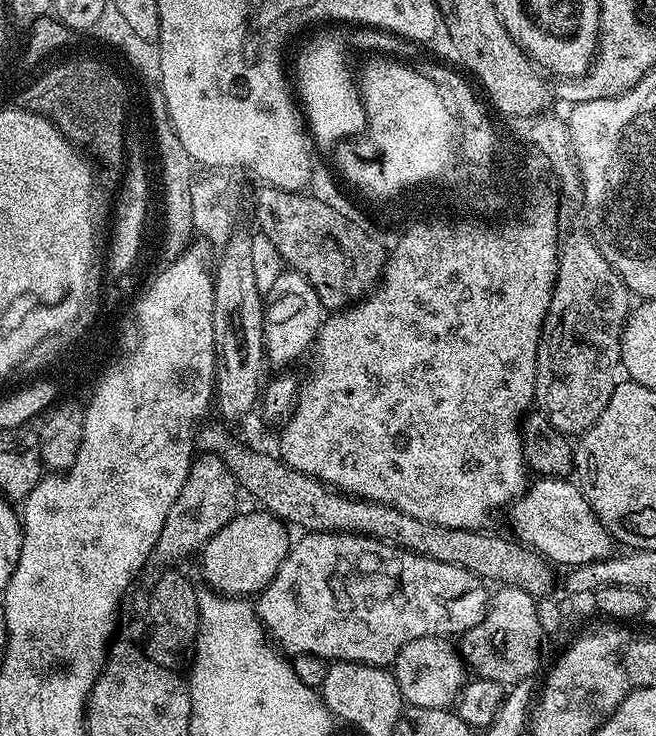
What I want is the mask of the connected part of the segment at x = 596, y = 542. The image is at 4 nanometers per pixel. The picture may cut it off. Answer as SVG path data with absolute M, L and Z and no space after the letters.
M555 476L533 479L525 488L524 494L512 501L508 514L508 520L512 523L511 535L528 548L540 553L545 560L553 565L589 564L590 562L607 560L609 556L613 555L614 541L611 534L602 526L602 522L596 517L594 510L590 510L583 492L571 479Z

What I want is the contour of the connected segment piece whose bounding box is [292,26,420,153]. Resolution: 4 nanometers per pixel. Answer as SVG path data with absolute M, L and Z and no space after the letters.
M324 26L315 29L310 34L313 35L301 46L296 56L294 74L292 73L309 137L318 152L320 150L328 153L331 153L341 141L358 136L367 127L364 102L360 96L359 83L357 82L355 71L353 70L352 72L350 68L350 56L348 53L352 50L366 50L365 52L386 55L399 60L412 60L414 59L412 57L417 54L418 48L420 48L417 41L405 40L403 36L396 36L391 32L385 32L383 29L371 26L358 26L348 30L352 32L342 32L332 28L335 27Z

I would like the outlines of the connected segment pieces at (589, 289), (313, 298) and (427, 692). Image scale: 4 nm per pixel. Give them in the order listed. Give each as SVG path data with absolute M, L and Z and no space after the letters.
M571 236L571 239L565 245L563 256L557 259L556 262L556 285L550 298L548 313L544 319L544 329L540 331L540 341L536 351L536 399L534 401L535 407L542 413L544 419L550 422L550 426L554 426L559 432L563 432L569 438L579 437L581 432L585 432L587 428L594 426L598 414L602 414L602 410L606 410L606 402L610 402L610 394L614 394L618 383L616 368L618 372L621 367L620 335L623 334L624 324L630 315L630 303L628 304L628 300L630 301L629 290L616 270L611 269L608 264L604 264L604 261L597 255L596 249L588 242L588 239L585 239L585 236Z
M284 270L284 273L266 288L264 355L267 363L290 364L304 351L307 353L315 345L316 336L325 319L326 309L320 305L318 294L314 294L314 286L310 286L310 282L301 272Z
M427 636L402 646L402 650L396 655L394 675L398 690L411 707L448 708L457 699L466 680L466 665L457 649L448 644L451 643L447 639Z

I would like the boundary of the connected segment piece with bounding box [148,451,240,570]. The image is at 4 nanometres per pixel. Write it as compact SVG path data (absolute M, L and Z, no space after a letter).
M213 452L199 453L193 459L181 493L170 508L170 514L166 516L166 523L152 551L149 567L164 570L179 565L176 563L186 559L194 551L201 551L206 541L237 515L238 494L240 495L240 488L236 483L236 475L222 458Z

